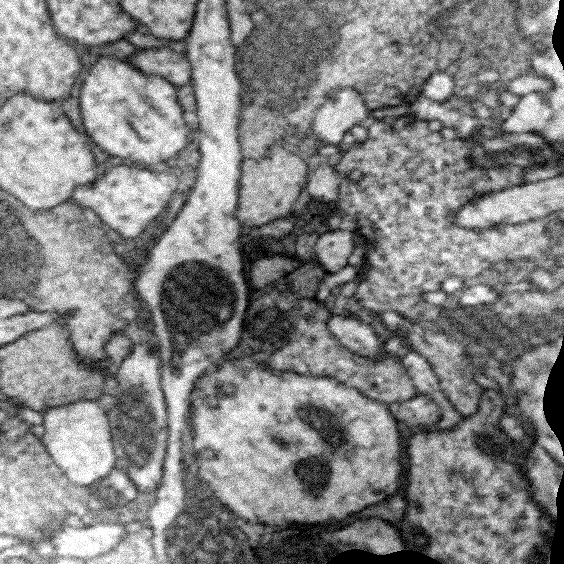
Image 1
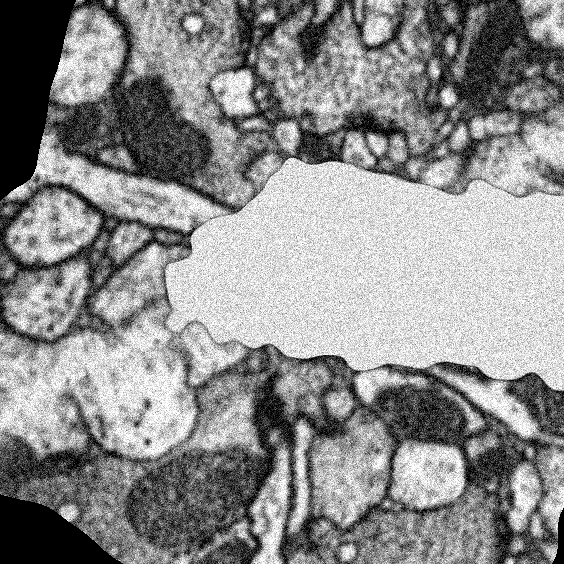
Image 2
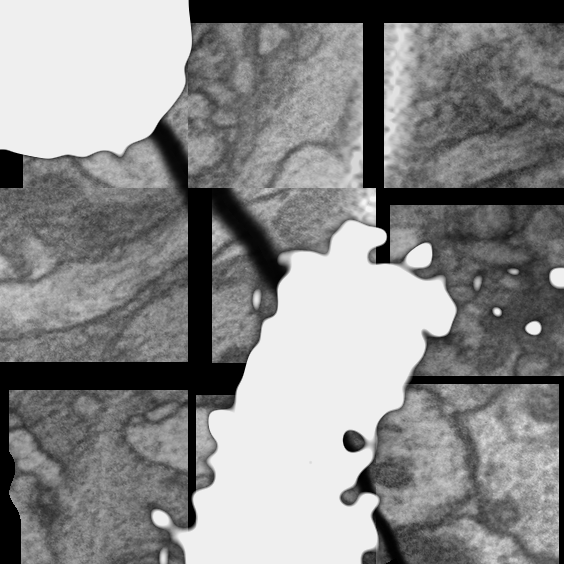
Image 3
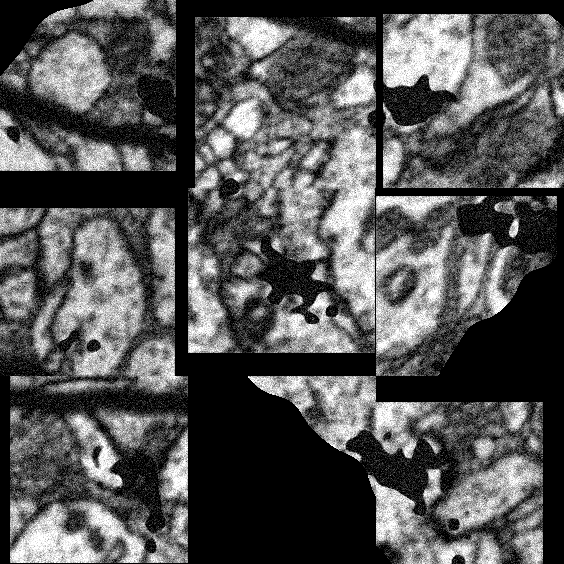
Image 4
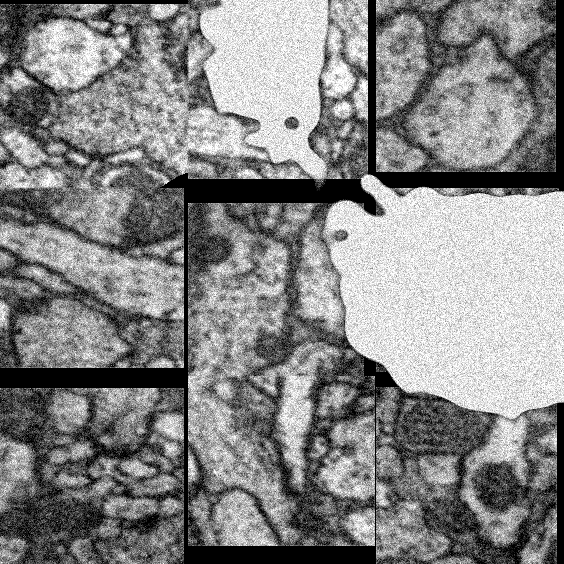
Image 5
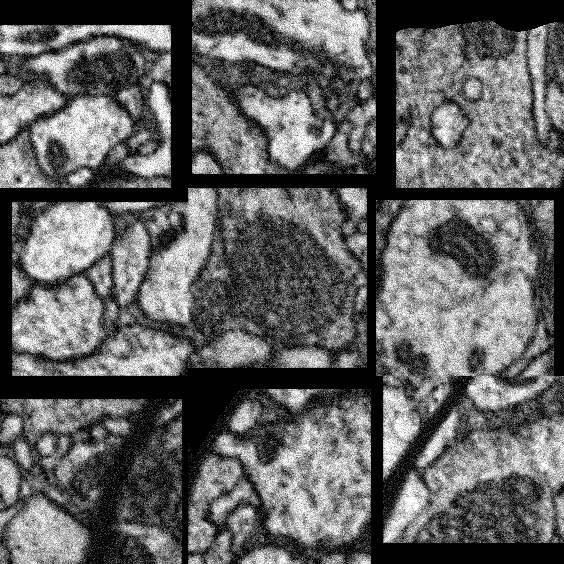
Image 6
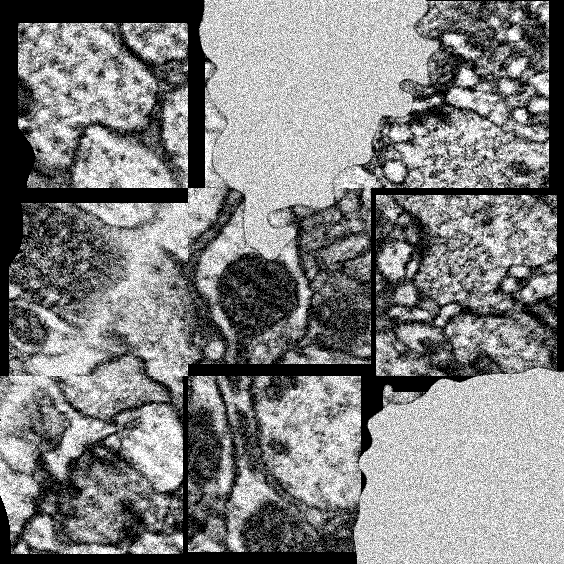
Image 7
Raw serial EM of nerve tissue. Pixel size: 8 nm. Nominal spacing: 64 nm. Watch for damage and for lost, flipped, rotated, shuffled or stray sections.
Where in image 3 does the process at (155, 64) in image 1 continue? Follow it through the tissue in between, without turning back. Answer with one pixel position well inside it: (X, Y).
(210, 62)

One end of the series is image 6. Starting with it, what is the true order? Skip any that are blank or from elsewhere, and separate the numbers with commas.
6, 7, 1, 2, 5, 3, 4

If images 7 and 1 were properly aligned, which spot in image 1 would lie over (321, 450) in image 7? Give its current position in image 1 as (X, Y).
(255, 461)

